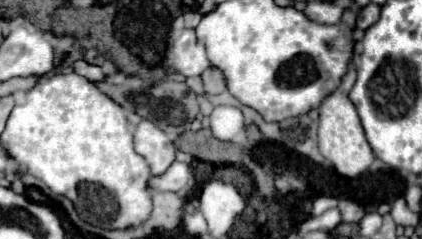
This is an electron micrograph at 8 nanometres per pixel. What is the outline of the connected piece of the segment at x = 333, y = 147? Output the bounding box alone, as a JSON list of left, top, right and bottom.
[317,64,375,178]

